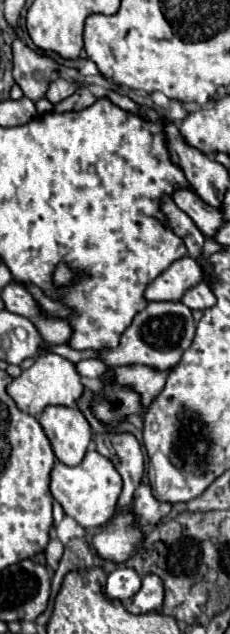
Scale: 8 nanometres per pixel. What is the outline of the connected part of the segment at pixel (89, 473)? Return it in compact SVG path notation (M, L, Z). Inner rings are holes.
M89 450L79 466L65 466L57 462L51 470L51 496L63 506L63 512L71 516L85 530L105 526L117 512L117 500L121 494L121 478L113 462L103 458L99 452Z

